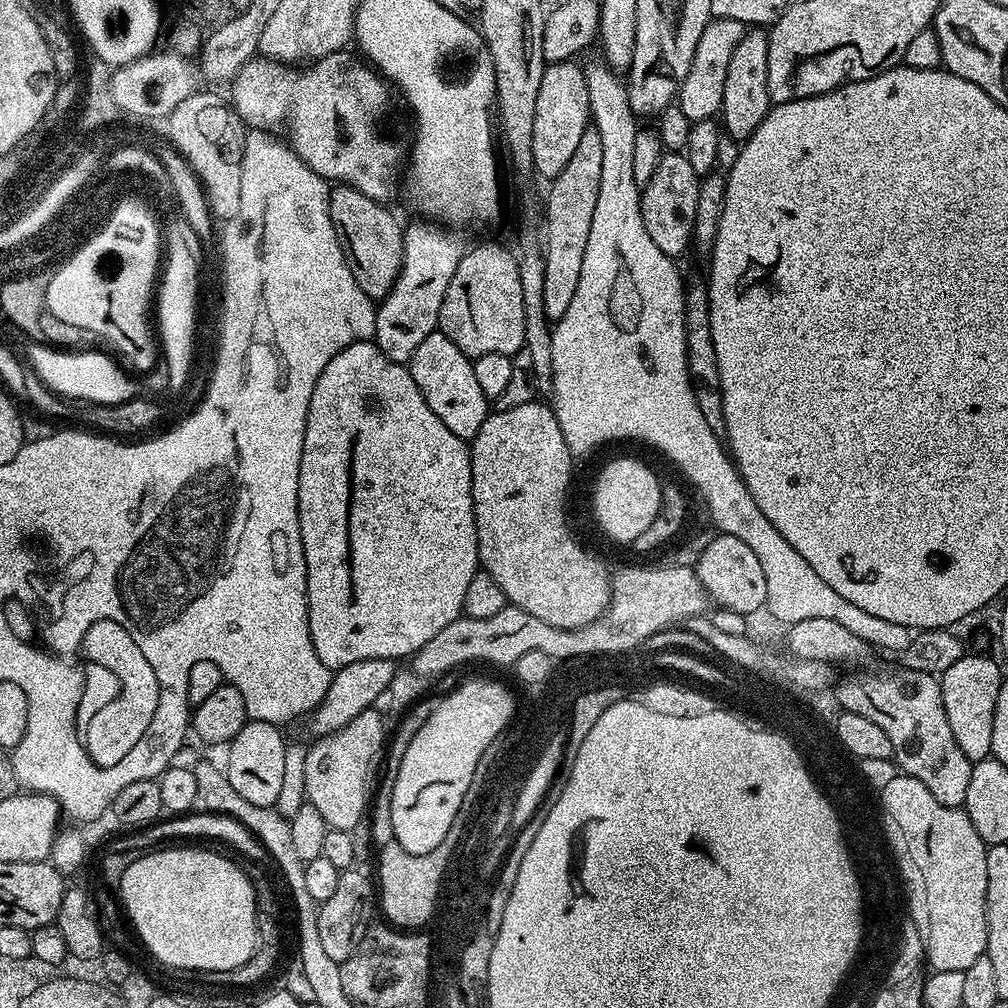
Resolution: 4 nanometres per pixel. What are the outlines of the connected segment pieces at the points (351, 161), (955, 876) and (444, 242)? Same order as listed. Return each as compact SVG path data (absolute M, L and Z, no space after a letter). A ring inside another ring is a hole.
M341 50L313 60L307 66L293 66L283 60L269 60L257 55L248 60L230 82L230 103L249 129L279 134L296 151L298 158L302 158L302 162L306 162L306 166L323 180L349 184L362 190L366 198L392 202L388 200L394 199L396 192L398 196L402 188L402 173L410 156L410 144L407 139L404 141L388 132L393 85L371 63L356 56L351 56L348 50Z
M898 774L894 778L890 778L890 782L886 782L886 786L879 789L878 804L890 819L896 823L896 828L900 831L900 836L904 839L904 844L908 847L908 856L912 859L912 864L916 867L916 872L920 875L920 880L924 883L924 908L928 911L928 932L923 937L923 946L926 953L926 964L932 972L941 972L942 970L958 970L965 972L970 966L974 966L974 962L978 962L980 956L985 955L988 951L988 903L986 902L986 854L989 845L982 842L982 838L978 838L978 830L974 830L974 822L970 822L970 818L964 812L963 807L951 808L950 806L942 806L942 802L938 802L938 798L934 798L934 794L930 794L930 790L926 790L926 786L922 786L922 782L918 782L918 778L910 778L903 774Z
M420 222L424 224L407 225L404 228L404 257L402 258L402 270L390 290L390 294L379 301L376 310L376 335L374 343L394 362L407 365L412 359L414 350L422 338L426 338L432 332L437 331L440 322L442 302L446 298L446 290L450 286L450 278L454 278L454 270L458 270L458 262L466 251L466 243L456 232L451 232L451 227L441 226L436 222Z

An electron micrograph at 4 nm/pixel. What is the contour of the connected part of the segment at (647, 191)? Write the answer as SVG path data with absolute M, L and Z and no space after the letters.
M665 151L660 157L654 174L650 174L650 182L643 184L640 194L642 222L646 222L646 234L650 234L650 242L656 243L662 254L680 258L684 251L689 251L699 185L700 177L694 166L690 166L690 162L680 152L670 151Z

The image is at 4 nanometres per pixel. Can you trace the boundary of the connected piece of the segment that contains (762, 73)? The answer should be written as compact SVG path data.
M762 28L745 31L742 42L734 46L734 54L730 57L730 66L726 70L726 90L722 94L722 106L718 113L722 128L736 139L743 142L766 118L768 109L773 107L768 93L768 32Z

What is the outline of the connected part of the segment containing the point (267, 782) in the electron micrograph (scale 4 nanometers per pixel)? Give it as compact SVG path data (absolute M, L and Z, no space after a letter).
M249 720L238 730L231 744L227 745L228 764L226 771L230 778L230 786L242 794L254 806L273 807L278 802L278 794L282 791L282 777L286 775L286 754L289 745L284 744L284 736L279 727L270 722Z

